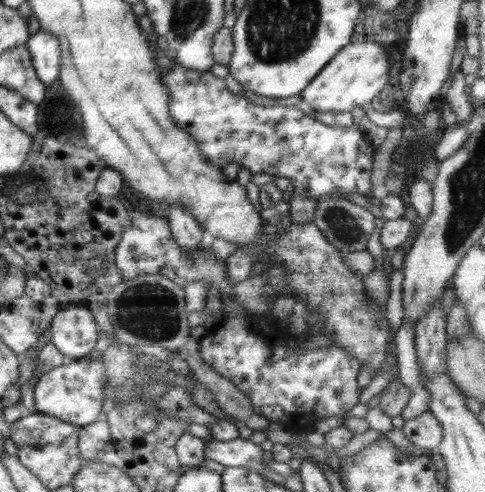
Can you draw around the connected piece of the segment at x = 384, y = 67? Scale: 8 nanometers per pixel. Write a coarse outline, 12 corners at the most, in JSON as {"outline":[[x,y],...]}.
{"outline":[[384,44],[342,47],[301,100],[351,112],[388,89]]}

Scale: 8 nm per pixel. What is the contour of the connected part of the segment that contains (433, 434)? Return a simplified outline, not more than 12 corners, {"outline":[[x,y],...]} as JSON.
{"outline":[[430,411],[404,421],[401,429],[416,448],[435,451],[443,428]]}

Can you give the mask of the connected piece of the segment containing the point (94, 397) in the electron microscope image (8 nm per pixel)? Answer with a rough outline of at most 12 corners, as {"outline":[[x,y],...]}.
{"outline":[[90,356],[39,378],[38,413],[80,427],[98,421],[105,370]]}

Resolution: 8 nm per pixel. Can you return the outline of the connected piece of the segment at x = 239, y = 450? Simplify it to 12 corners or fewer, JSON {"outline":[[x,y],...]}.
{"outline":[[241,437],[211,440],[203,459],[260,470],[265,452]]}

